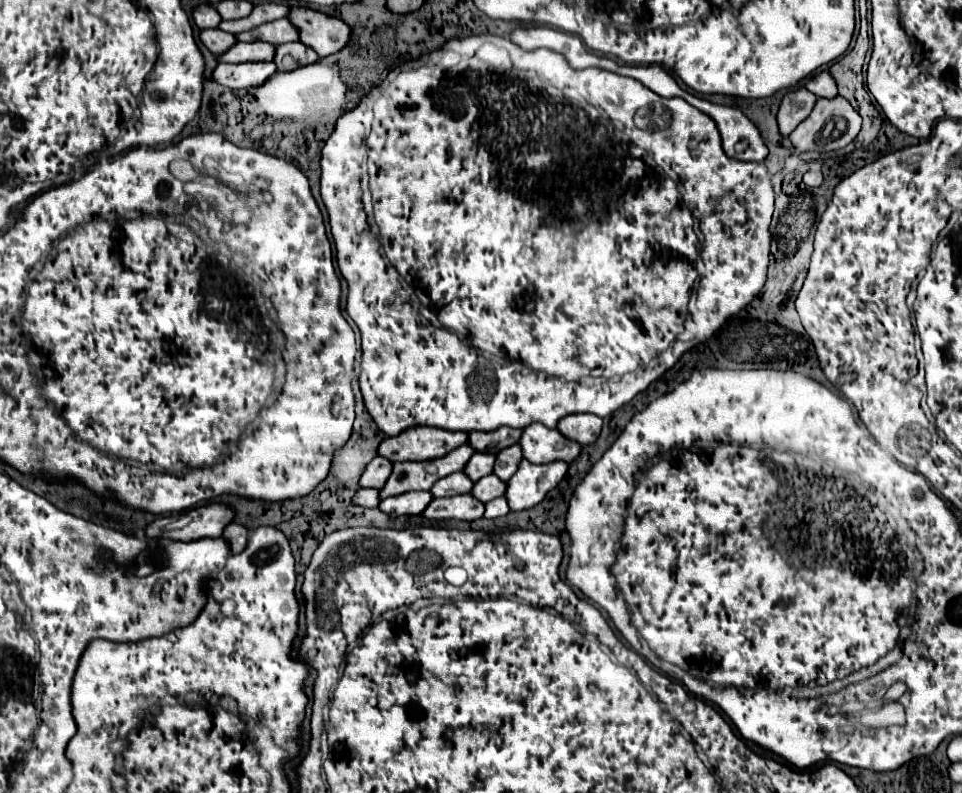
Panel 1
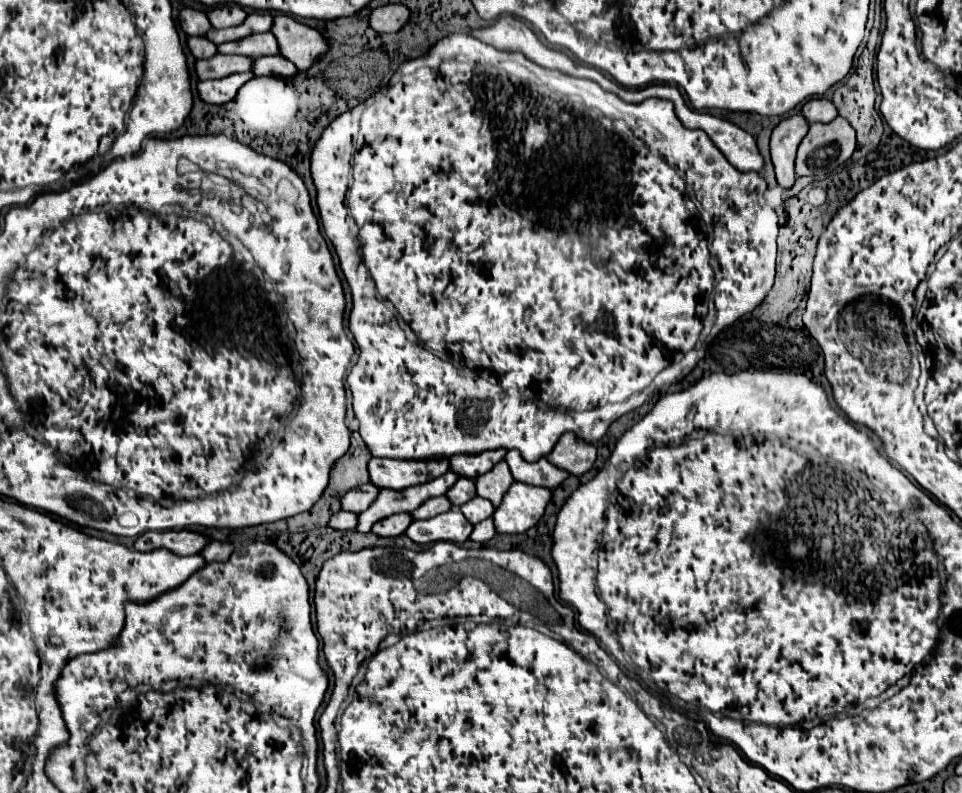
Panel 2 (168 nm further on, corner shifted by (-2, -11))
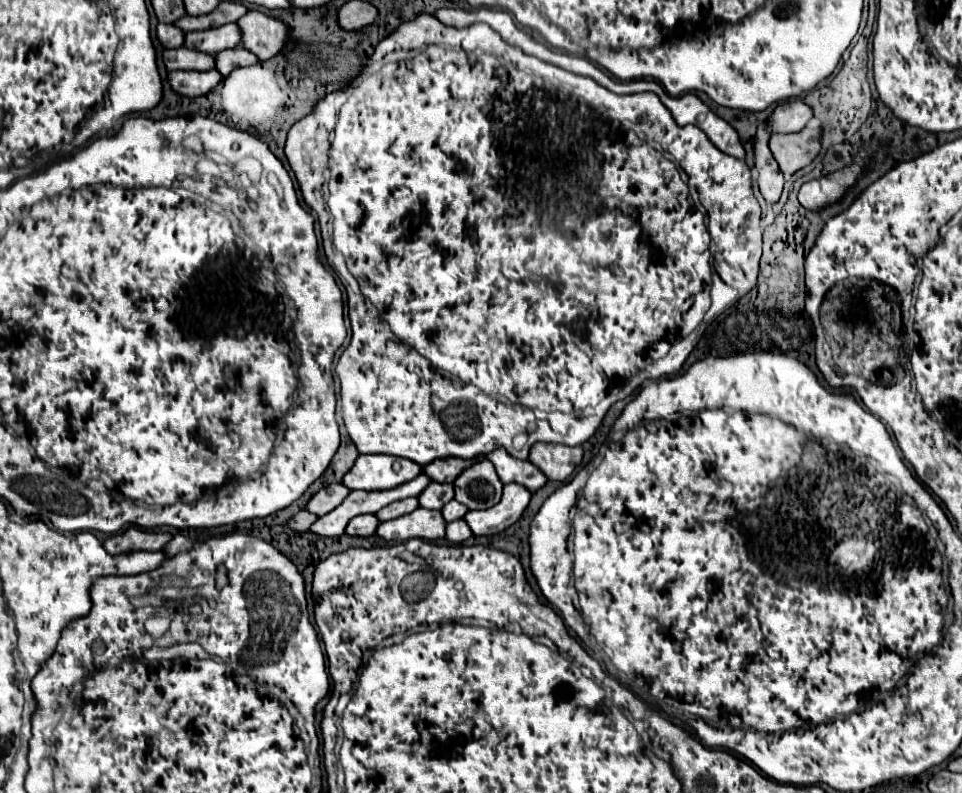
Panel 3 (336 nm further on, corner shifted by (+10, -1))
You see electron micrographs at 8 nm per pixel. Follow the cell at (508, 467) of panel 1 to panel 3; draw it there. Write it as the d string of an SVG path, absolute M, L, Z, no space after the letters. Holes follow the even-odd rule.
M481 460L463 470L455 480L455 500L463 502L469 510L491 508L501 500L503 482L489 460Z

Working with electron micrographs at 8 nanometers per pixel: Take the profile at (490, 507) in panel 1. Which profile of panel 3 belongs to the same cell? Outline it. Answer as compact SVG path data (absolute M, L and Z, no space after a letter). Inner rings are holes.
M455 520L455 522L449 522L447 524L447 540L449 542L453 542L453 544L461 544L461 542L465 542L467 538L471 538L473 536L473 532L471 532L471 528L467 526L467 522L463 522L463 520Z

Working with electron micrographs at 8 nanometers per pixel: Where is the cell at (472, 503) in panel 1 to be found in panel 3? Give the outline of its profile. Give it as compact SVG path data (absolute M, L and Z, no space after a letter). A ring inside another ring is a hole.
M417 508L405 516L381 522L377 534L387 542L407 542L409 538L437 540L445 536L447 522L441 510Z

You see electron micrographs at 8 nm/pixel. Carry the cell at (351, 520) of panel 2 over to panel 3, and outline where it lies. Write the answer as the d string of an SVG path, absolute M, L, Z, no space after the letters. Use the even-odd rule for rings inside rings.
M301 510L295 518L291 518L291 520L287 522L287 526L293 528L293 530L297 530L297 532L305 532L305 530L309 530L317 520L319 520L317 514L313 514L313 512L309 512L309 510Z

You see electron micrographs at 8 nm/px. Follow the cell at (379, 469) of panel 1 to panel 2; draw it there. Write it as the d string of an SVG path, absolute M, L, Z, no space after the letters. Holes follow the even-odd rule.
M371 482L365 486L359 486L355 490L349 490L343 498L341 498L341 510L353 512L353 514L361 514L363 510L369 508L369 504L377 498L379 490L377 486L373 486Z

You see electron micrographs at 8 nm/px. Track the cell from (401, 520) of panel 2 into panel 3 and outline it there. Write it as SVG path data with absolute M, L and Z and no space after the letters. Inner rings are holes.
M363 514L363 516L353 518L347 524L345 532L349 536L373 536L377 532L377 526L379 526L379 520L375 514Z

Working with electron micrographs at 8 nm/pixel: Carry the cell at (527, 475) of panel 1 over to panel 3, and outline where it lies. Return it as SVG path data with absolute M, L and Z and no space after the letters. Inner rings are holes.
M505 484L503 496L499 504L487 508L487 510L471 510L465 514L465 522L473 530L475 536L491 536L499 534L505 528L513 526L521 514L525 512L527 504L531 500L531 494L521 484Z

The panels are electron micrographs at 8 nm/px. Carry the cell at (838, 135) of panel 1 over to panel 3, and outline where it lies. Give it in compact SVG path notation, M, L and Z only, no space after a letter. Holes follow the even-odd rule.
M805 126L799 132L773 134L769 144L781 172L787 176L809 166L821 152L821 126Z

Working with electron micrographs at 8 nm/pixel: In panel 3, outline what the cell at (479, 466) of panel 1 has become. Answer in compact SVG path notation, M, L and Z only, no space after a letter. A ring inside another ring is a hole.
M431 482L421 494L419 494L419 502L421 508L429 508L429 510L441 510L449 500L453 500L455 496L455 488L453 484L447 482Z

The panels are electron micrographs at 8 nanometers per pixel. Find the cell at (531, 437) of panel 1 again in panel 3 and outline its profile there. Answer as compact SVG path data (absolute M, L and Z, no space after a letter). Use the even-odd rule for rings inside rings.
M505 448L493 450L487 458L493 462L503 484L517 482L517 484L523 484L525 488L529 488L531 492L535 492L547 482L545 474L541 474L541 470L537 466L533 466L529 460L517 460L511 454L505 454Z

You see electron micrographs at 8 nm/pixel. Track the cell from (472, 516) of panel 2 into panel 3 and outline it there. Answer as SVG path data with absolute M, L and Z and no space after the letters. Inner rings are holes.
M451 500L451 502L447 502L447 506L443 506L441 512L443 512L443 518L447 518L447 522L453 522L467 514L467 506L457 500Z

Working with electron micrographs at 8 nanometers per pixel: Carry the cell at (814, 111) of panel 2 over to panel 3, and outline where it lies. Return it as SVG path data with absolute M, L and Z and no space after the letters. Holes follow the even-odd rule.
M793 100L779 104L775 112L769 116L769 124L773 134L777 132L797 132L809 124L813 118L813 108L803 100Z

